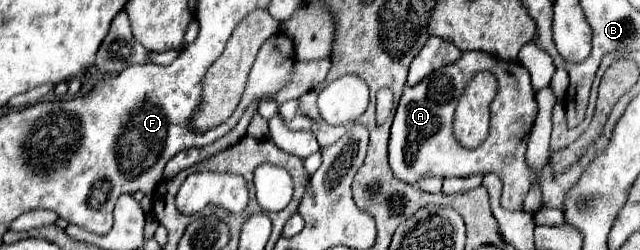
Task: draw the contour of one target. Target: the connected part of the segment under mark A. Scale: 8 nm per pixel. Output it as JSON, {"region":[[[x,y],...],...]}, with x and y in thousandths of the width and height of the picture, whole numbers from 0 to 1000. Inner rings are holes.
{"region":[[[723,208],[720,232],[708,256],[692,264],[689,280],[673,288],[667,312],[661,312],[652,344],[633,344],[614,504],[611,504],[611,552],[608,552],[608,664],[617,712],[636,736],[648,736],[667,704],[742,704],[742,696],[777,696],[786,728],[786,776],[783,776],[783,824],[789,840],[817,840],[817,800],[830,744],[842,736],[848,824],[855,832],[880,832],[880,800],[886,760],[902,728],[905,696],[917,672],[920,640],[930,632],[933,608],[942,600],[942,576],[952,568],[955,504],[945,496],[939,544],[917,592],[914,624],[892,656],[877,696],[864,696],[861,640],[845,672],[842,696],[833,688],[833,672],[820,640],[823,608],[823,536],[830,528],[830,504],[839,464],[839,408],[836,408],[836,360],[830,344],[827,296],[811,248],[786,248],[761,208]],[[745,288],[767,288],[777,328],[780,360],[777,384],[767,408],[767,496],[764,496],[764,544],[748,592],[723,592],[714,552],[708,544],[708,448],[714,432],[717,384],[723,376],[723,352],[730,344],[733,312]],[[642,576],[652,576],[652,608],[642,632]]]}

